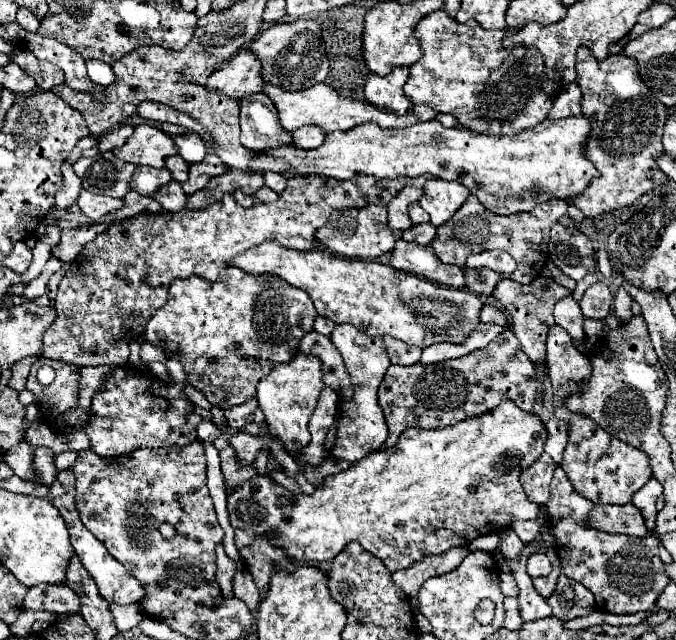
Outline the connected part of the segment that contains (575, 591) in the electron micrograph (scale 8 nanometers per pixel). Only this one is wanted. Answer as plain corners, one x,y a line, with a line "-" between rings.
560,573
556,589
548,597
548,605
552,607
552,615
562,621
584,617
596,609
594,595
584,585
566,577
564,573

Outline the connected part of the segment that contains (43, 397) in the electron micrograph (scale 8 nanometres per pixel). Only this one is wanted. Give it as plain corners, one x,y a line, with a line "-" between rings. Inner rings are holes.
40,357
32,369
30,369
30,377
26,383
26,389
34,395
34,405
44,413
48,409
54,411
54,421
50,419
50,425
56,425
60,431
66,431
68,425
64,421
64,415
72,409
76,409
78,405
78,393
80,393
80,367
72,365
72,363
60,363
54,359
46,359
-
42,365
50,365
56,367
56,379
52,385
44,387
38,383
36,379
36,371
-
58,411
60,411
60,421
58,421

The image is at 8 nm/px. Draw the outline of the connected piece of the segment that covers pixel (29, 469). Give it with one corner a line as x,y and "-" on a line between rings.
24,439
24,441
20,441
16,447
12,447
10,451
6,451
4,461
12,467
12,471
14,471
20,479
40,483
40,475
36,475
36,469
32,467
34,453
36,453
36,447
30,445
30,443

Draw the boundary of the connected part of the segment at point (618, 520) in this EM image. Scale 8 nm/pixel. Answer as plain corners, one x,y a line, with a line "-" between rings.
632,503
628,505
604,505
594,507
594,511
588,517
588,523
596,529
608,531
608,533
624,533
624,535
648,535
644,527
644,517
640,515
640,509

